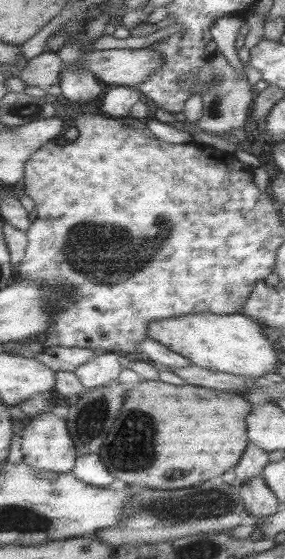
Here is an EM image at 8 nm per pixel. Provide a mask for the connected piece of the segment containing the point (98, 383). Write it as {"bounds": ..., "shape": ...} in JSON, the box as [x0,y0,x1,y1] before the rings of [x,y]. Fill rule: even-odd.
{"bounds":[72,352,122,393],"shape":[[[103,352],[97,353],[89,361],[78,365],[72,372],[80,381],[82,393],[113,383],[122,368],[117,361],[117,354]]]}

